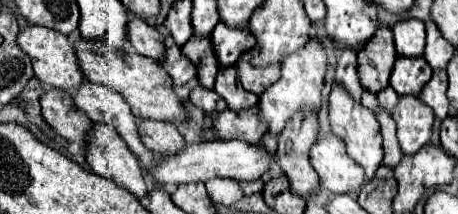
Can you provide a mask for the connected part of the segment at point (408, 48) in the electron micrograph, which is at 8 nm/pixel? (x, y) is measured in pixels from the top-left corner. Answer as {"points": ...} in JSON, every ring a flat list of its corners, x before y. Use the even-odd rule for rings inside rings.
{"points":[[417,19,401,21,393,27,395,47,401,57,421,57,425,49,425,25]]}

